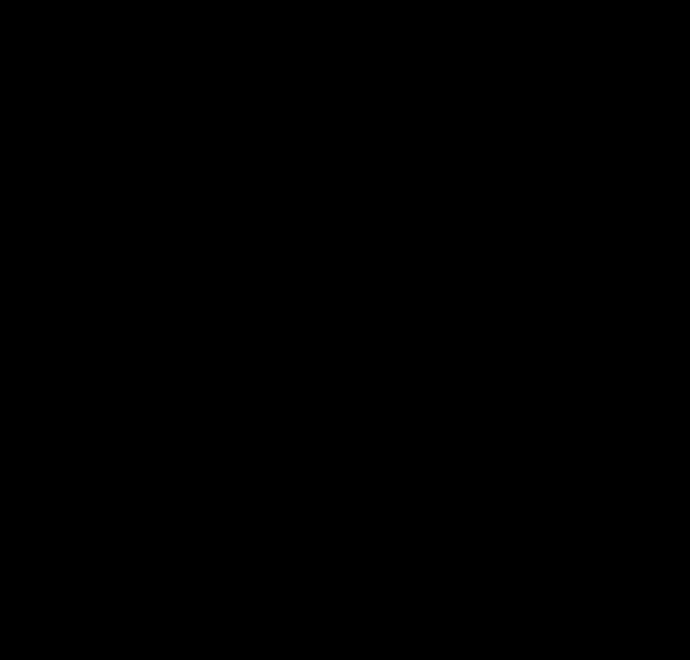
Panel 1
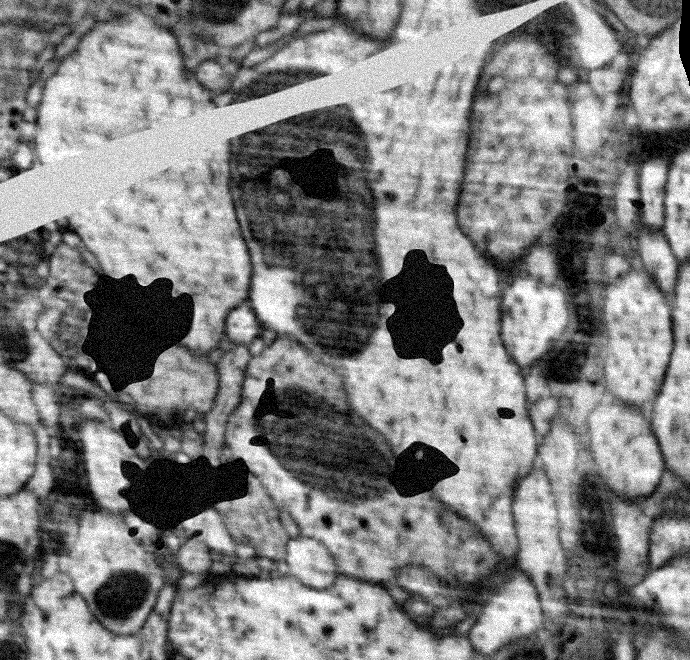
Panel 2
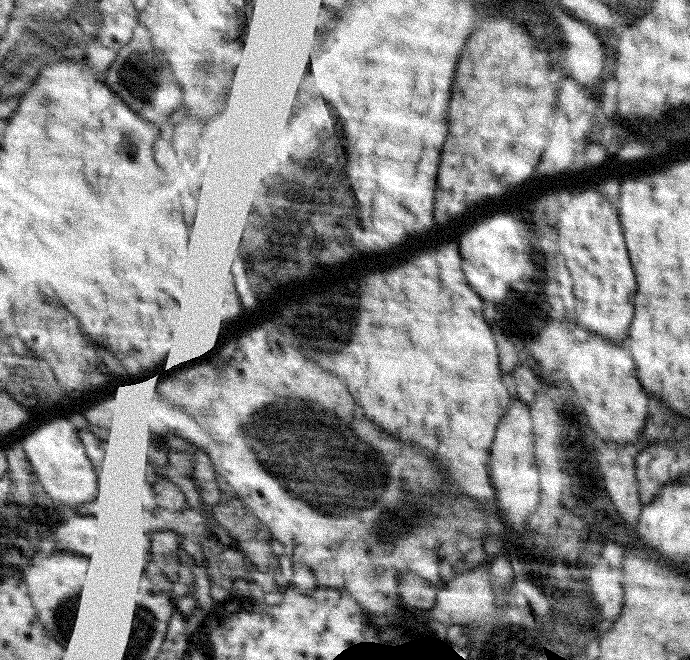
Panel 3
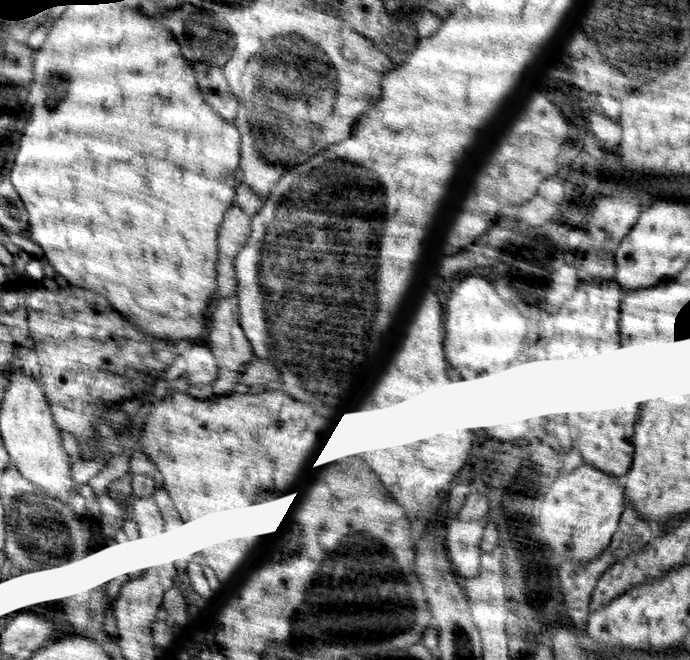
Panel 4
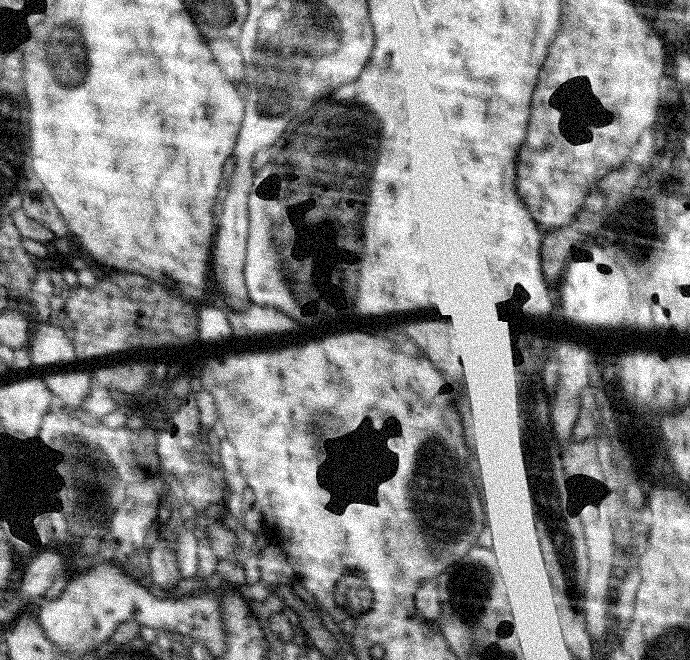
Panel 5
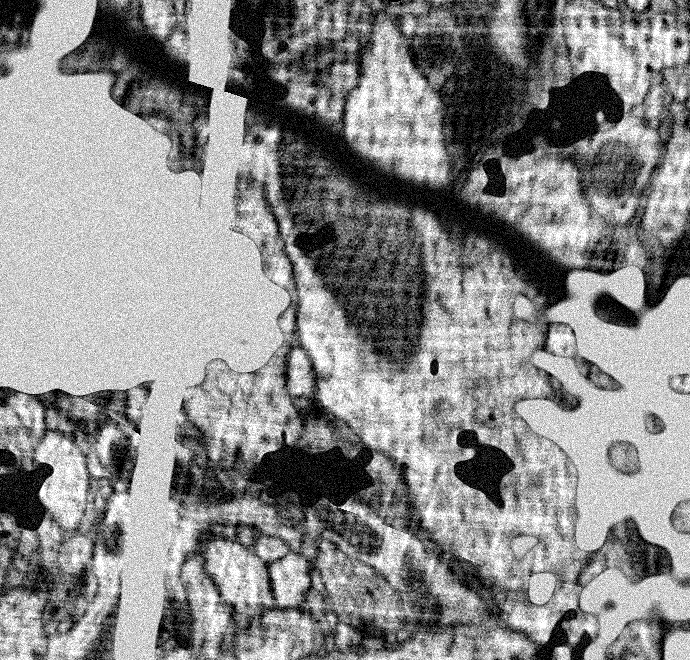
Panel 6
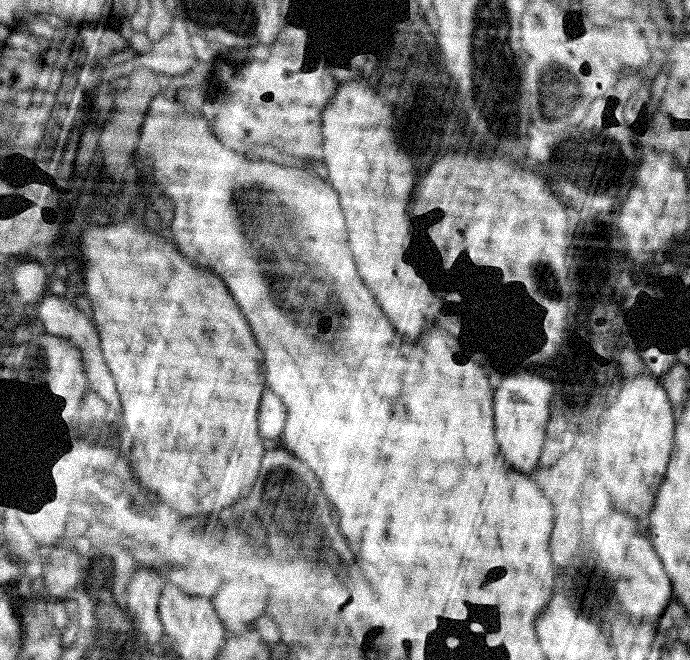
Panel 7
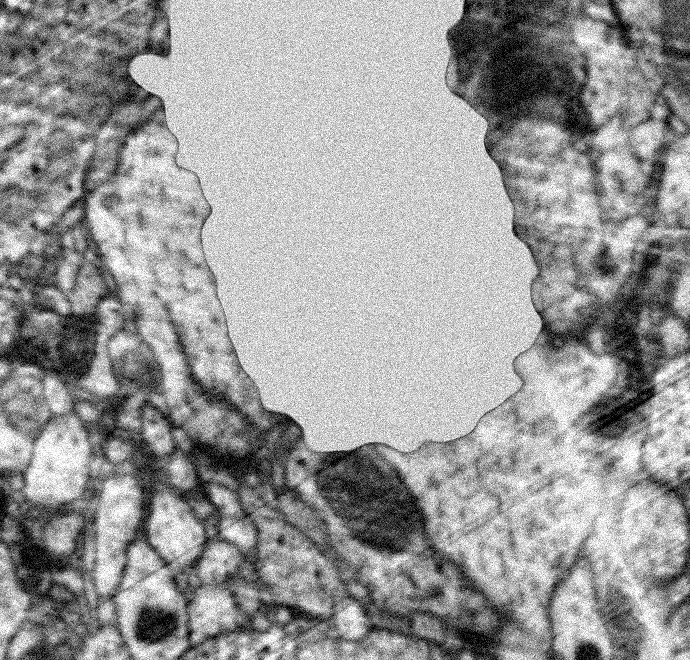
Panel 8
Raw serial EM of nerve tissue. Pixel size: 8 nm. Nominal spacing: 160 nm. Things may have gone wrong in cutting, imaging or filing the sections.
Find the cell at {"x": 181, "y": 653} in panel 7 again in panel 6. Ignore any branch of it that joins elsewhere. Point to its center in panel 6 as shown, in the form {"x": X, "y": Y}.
{"x": 242, "y": 575}

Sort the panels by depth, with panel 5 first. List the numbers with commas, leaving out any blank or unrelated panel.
5, 4, 3, 2, 8, 6, 7

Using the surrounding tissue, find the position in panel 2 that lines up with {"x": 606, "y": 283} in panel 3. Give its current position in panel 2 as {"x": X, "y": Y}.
{"x": 646, "y": 334}

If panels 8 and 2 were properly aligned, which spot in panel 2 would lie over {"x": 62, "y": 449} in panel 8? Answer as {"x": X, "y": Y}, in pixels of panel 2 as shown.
{"x": 9, "y": 420}

